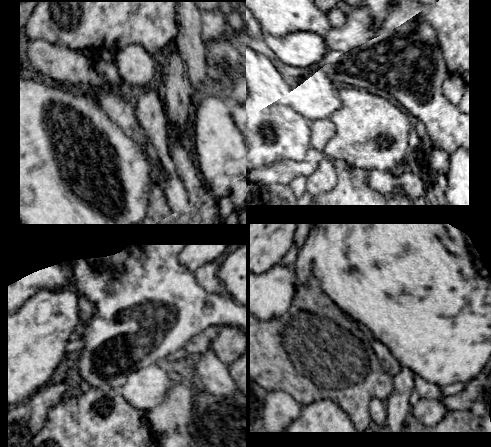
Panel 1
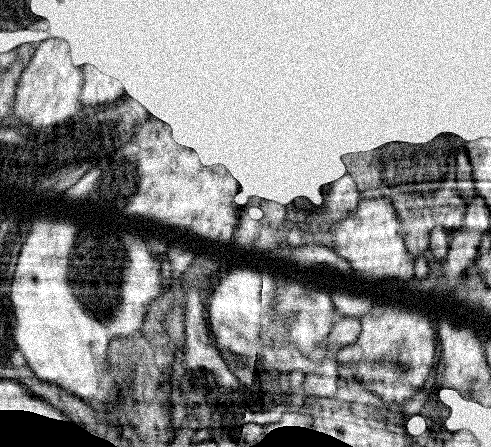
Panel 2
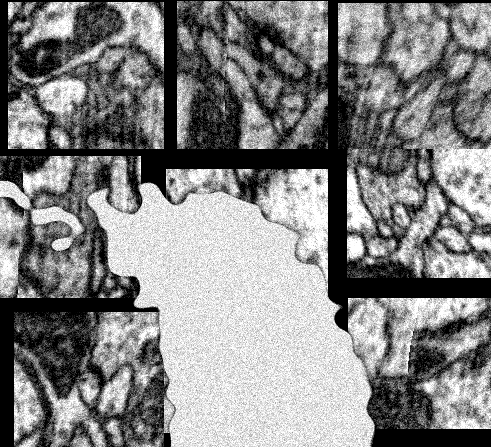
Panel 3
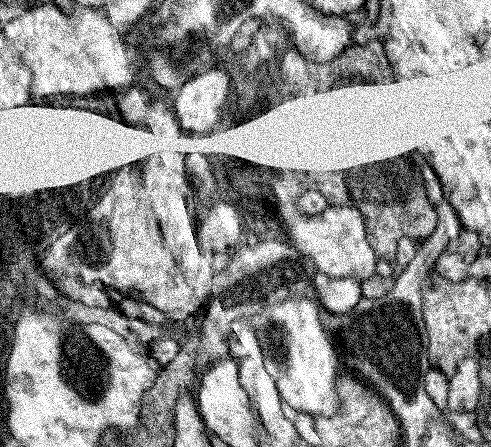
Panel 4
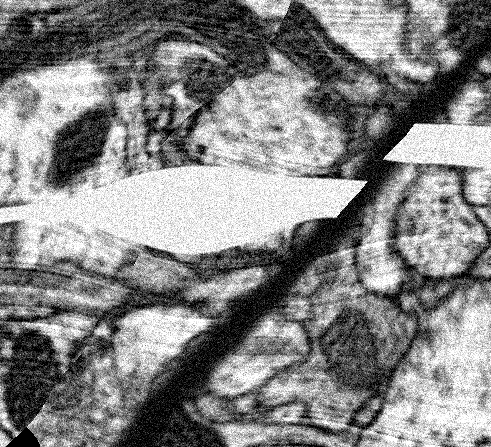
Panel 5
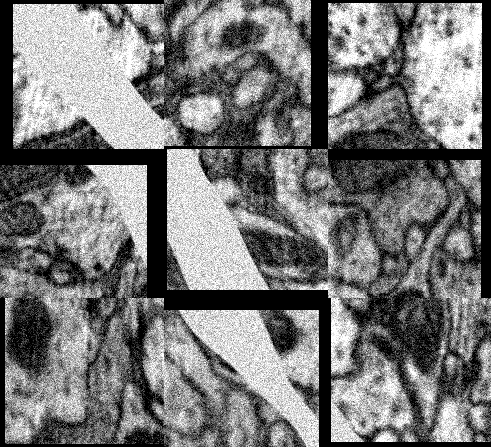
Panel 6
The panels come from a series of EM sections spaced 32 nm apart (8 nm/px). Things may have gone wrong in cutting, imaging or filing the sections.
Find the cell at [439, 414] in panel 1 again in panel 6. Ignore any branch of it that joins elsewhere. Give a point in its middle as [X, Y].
[459, 241]

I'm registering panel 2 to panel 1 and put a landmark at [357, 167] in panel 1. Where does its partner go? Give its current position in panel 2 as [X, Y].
[361, 388]

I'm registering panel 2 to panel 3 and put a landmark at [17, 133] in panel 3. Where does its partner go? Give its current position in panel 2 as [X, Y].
[210, 184]

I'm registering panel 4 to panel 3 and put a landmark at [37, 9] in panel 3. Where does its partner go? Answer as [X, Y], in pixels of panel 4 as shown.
[167, 2]

